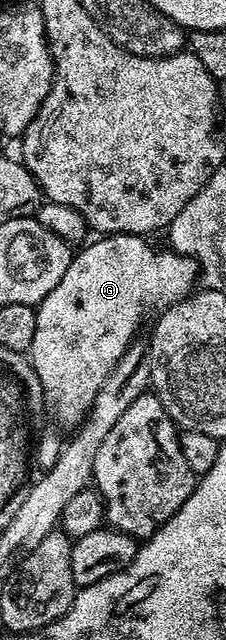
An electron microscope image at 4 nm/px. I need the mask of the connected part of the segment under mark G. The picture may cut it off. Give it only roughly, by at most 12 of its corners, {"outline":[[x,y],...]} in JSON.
{"outline":[[145,236],[75,252],[36,306],[45,408],[74,427],[142,313],[190,296],[198,264]]}

